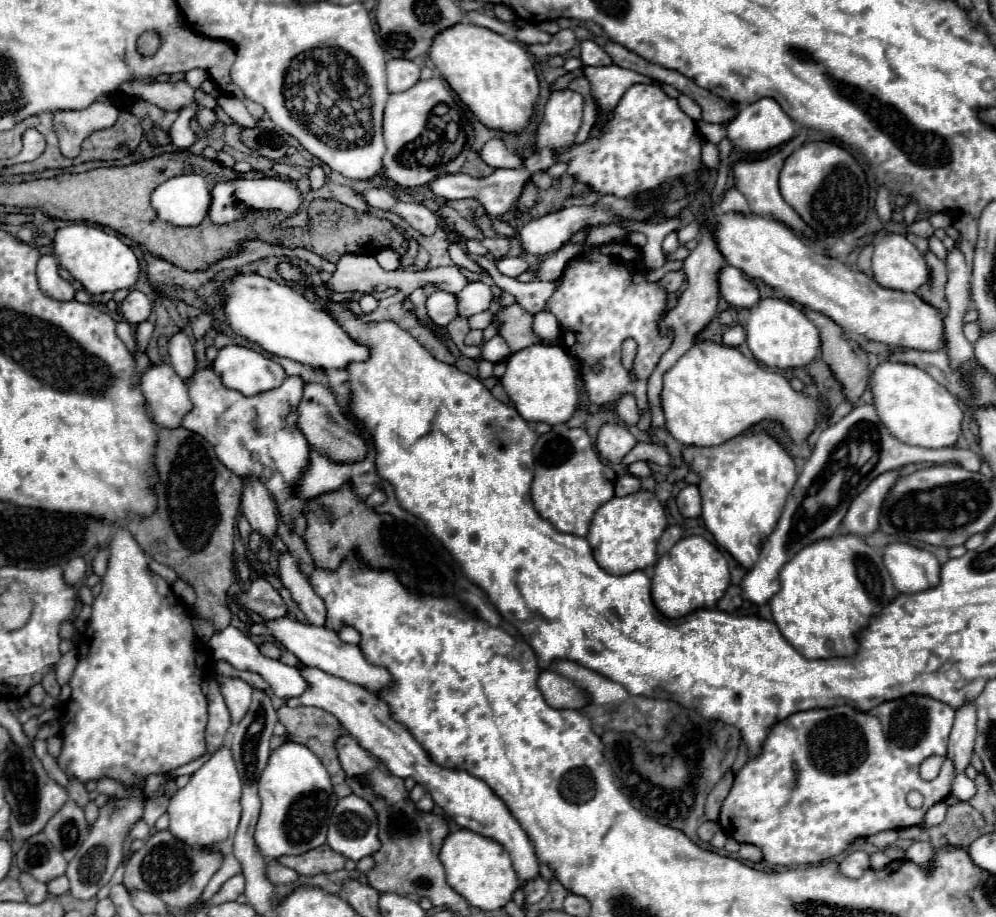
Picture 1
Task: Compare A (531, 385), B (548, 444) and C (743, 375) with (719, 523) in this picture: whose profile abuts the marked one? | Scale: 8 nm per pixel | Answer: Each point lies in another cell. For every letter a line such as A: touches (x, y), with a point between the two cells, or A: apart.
A: apart
B: apart
C: touches (721, 443)

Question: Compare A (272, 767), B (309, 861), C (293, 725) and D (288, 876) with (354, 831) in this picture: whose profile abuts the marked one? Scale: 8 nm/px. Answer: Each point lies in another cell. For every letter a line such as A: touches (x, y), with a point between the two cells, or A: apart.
A: touches (329, 820)
B: touches (335, 851)
C: touches (345, 795)
D: apart

